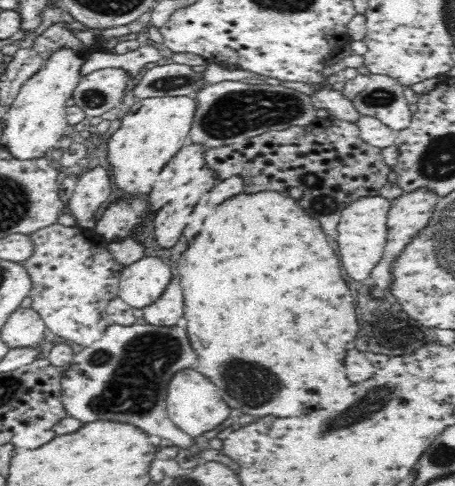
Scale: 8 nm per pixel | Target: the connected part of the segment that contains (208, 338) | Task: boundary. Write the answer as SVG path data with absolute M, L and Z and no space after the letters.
M264 191L258 192L254 194L246 194L240 193L236 196L230 198L230 200L225 200L222 204L219 204L214 210L214 214L212 216L208 216L206 220L204 220L204 226L202 226L202 230L196 234L196 238L192 239L190 242L190 246L185 252L182 252L182 256L177 261L177 269L179 272L179 283L182 287L182 292L184 295L184 312L183 317L186 318L186 330L189 341L191 342L192 348L195 350L197 354L197 362L198 368L197 371L201 372L206 376L206 378L210 378L212 382L214 382L216 388L218 388L218 393L222 394L222 398L229 404L230 408L238 408L238 410L242 410L244 414L252 414L252 416L268 416L268 414L274 414L274 418L288 418L288 416L304 416L304 414L310 414L312 410L322 410L322 412L344 412L344 416L346 416L346 420L342 422L342 424L348 424L350 422L350 406L356 402L352 396L354 394L350 394L350 392L354 392L356 388L354 388L354 384L360 384L360 382L352 382L350 378L348 378L348 370L344 368L344 358L346 358L346 350L348 350L348 342L354 342L356 340L356 336L358 336L358 324L356 324L356 312L354 312L354 298L352 298L352 290L346 286L346 282L344 282L344 278L342 278L342 268L340 268L340 260L338 260L338 256L334 254L334 248L330 246L330 242L328 242L328 236L324 236L324 232L322 232L322 228L320 228L320 222L316 218L310 217L296 201L294 198L290 196L284 196L282 193L276 191Z

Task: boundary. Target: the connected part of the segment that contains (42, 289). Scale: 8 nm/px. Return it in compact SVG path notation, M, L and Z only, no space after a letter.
M56 222L33 232L30 238L35 250L22 265L30 274L32 309L42 317L47 330L67 343L90 346L107 327L100 314L113 298L119 296L118 278L125 266L114 261L108 250L109 242L95 229Z

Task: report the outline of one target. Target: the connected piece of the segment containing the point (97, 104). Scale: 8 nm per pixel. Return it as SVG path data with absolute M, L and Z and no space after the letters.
M112 67L91 72L81 77L71 96L72 104L79 106L88 118L100 117L123 100L126 84L128 84L128 72L122 69Z

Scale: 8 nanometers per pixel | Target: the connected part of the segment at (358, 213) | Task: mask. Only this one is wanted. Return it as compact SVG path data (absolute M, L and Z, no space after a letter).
M380 195L362 197L346 205L339 214L337 224L337 242L340 246L342 264L348 270L348 276L354 280L366 280L370 272L384 254L387 246L387 216L391 200Z

